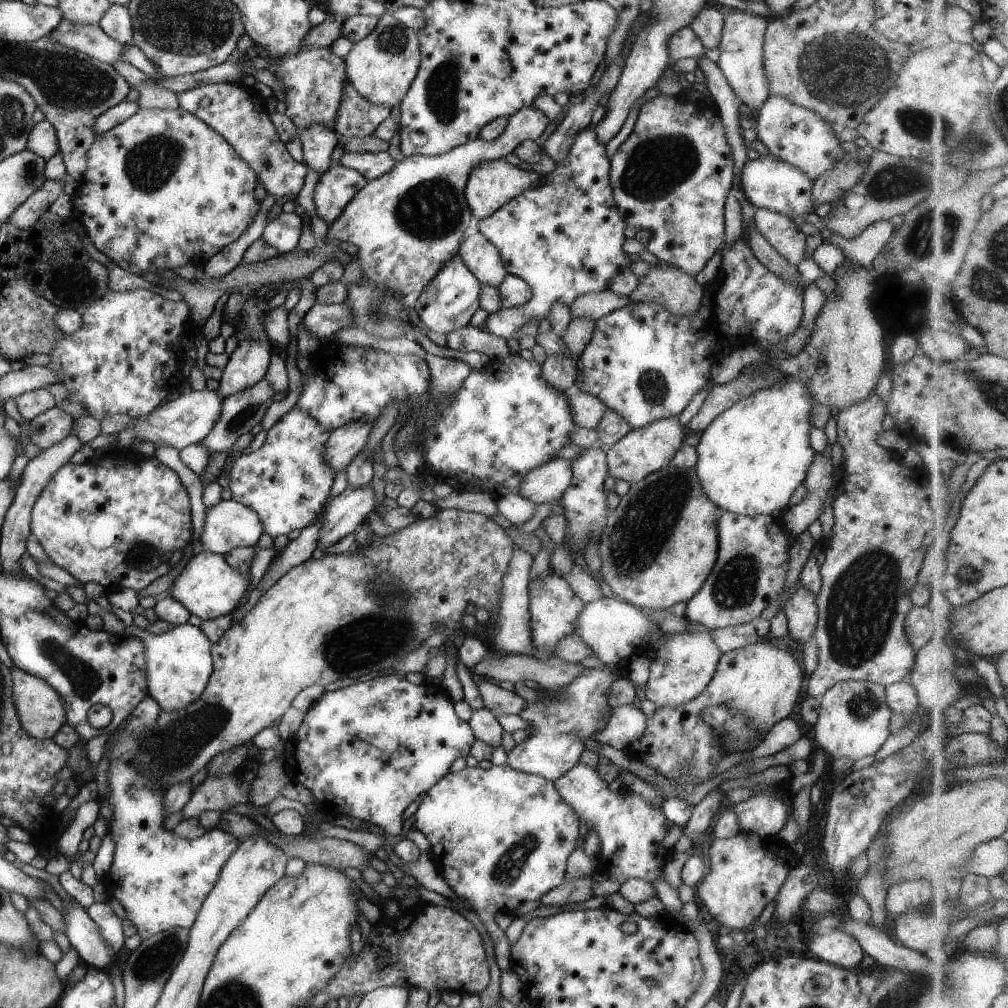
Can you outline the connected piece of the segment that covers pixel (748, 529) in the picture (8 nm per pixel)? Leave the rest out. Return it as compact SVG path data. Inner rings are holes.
M722 511L716 520L716 533L718 549L715 564L701 588L686 602L684 616L687 620L701 623L710 629L755 622L761 610L765 610L777 598L785 580L791 544L784 535L783 524L771 515L748 517Z

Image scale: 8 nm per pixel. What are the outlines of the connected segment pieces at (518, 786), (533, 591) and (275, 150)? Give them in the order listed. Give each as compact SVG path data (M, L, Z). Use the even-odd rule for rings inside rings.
M507 764L491 765L488 770L480 769L479 767L464 767L458 772L445 773L426 793L421 802L419 802L417 809L414 812L413 828L417 829L425 835L431 846L430 850L441 850L443 856L449 856L449 860L441 860L443 864L442 879L446 882L447 886L452 890L455 897L461 897L472 905L473 911L479 915L479 919L484 924L485 931L487 932L490 940L493 941L493 952L495 962L498 968L508 970L509 962L509 947L504 931L499 929L494 921L496 912L508 911L513 906L525 902L526 900L538 900L538 898L545 894L549 889L557 886L564 878L566 871L566 858L571 854L571 851L576 847L576 842L579 839L578 816L575 811L561 798L561 795L555 790L554 782L546 778L516 771L514 768L509 767Z
M547 571L536 580L530 580L528 590L529 636L534 647L545 646L549 652L554 652L554 644L564 636L574 632L576 621L584 609L580 601L563 576Z
M211 83L178 92L179 108L202 120L220 134L243 159L263 184L265 195L275 198L295 196L302 187L307 167L295 161L279 141L277 132L269 121L268 104L252 87L241 83Z

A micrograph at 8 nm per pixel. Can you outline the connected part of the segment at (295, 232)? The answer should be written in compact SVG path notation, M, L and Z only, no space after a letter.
M274 210L265 223L260 237L279 254L283 254L297 245L301 226L303 220L294 212Z

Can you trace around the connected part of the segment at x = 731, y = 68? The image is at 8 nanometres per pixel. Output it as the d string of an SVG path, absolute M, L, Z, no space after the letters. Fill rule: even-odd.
M733 8L727 12L723 10L723 16L717 66L721 69L729 86L734 90L736 105L745 104L757 113L769 95L768 80L764 75L762 49L764 32L769 19Z

